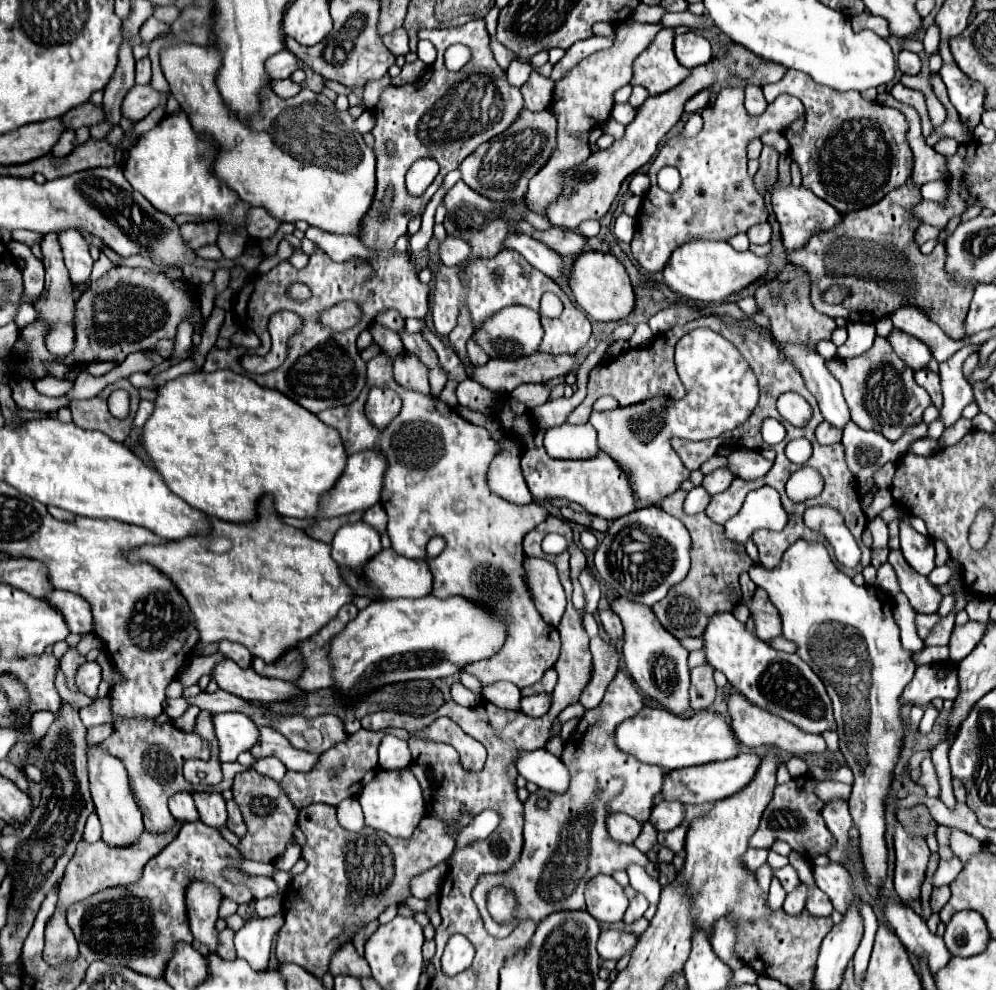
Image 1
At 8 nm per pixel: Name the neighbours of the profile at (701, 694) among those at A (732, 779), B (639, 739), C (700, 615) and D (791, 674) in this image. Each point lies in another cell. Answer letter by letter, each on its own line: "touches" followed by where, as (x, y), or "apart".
A: apart
B: touches (700, 710)
C: apart
D: touches (711, 665)

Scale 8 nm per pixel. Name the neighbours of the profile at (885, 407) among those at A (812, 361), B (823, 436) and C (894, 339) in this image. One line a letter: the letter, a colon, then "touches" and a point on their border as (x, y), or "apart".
A: touches (841, 389)
B: apart
C: touches (898, 355)

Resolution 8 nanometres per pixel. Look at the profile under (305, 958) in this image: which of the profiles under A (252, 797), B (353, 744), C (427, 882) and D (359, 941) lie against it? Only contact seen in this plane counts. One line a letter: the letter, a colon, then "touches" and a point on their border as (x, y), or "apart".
A: touches (298, 816)
B: touches (318, 802)
C: touches (422, 873)
D: touches (362, 928)

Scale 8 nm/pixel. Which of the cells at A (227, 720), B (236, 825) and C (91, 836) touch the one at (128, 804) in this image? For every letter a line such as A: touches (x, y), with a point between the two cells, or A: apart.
A: apart
B: apart
C: touches (100, 824)

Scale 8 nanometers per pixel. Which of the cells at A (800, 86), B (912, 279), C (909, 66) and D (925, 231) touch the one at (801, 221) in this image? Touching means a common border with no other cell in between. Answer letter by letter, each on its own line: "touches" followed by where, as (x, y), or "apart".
A: touches (822, 199)
B: touches (814, 234)
C: apart
D: apart

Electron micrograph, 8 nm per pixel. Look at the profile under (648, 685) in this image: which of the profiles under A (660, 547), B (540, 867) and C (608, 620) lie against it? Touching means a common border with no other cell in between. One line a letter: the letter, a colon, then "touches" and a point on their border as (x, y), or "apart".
A: touches (633, 601)
B: touches (635, 685)
C: touches (618, 617)

